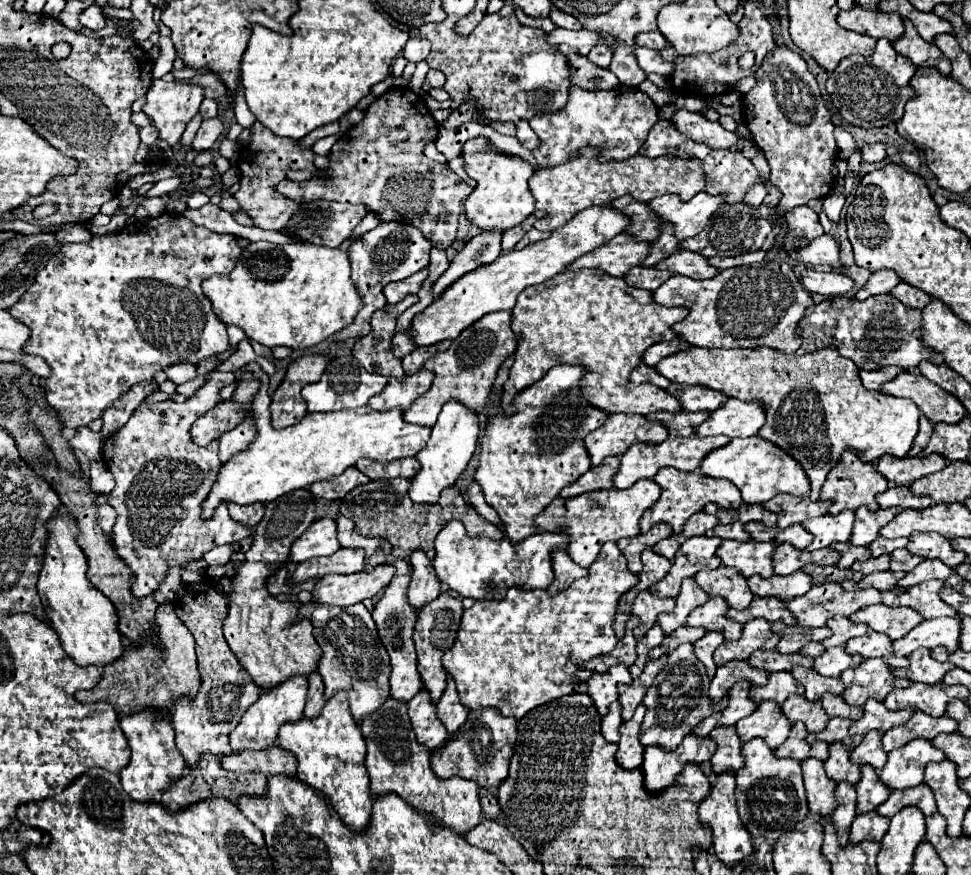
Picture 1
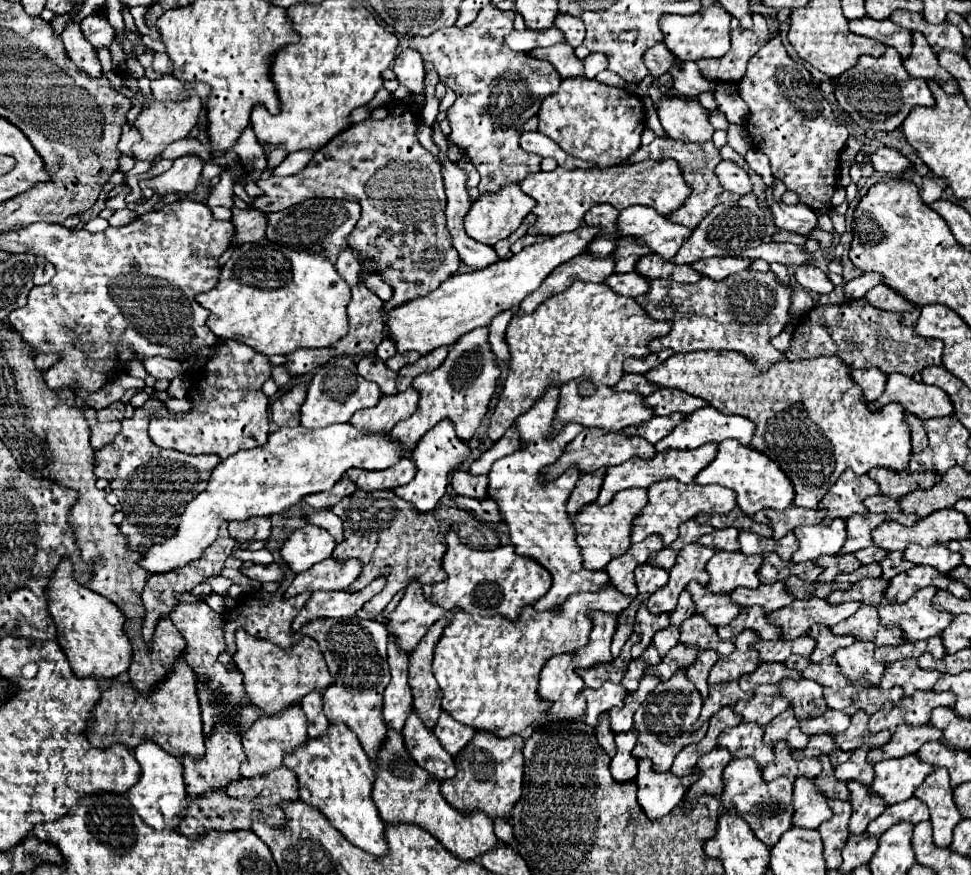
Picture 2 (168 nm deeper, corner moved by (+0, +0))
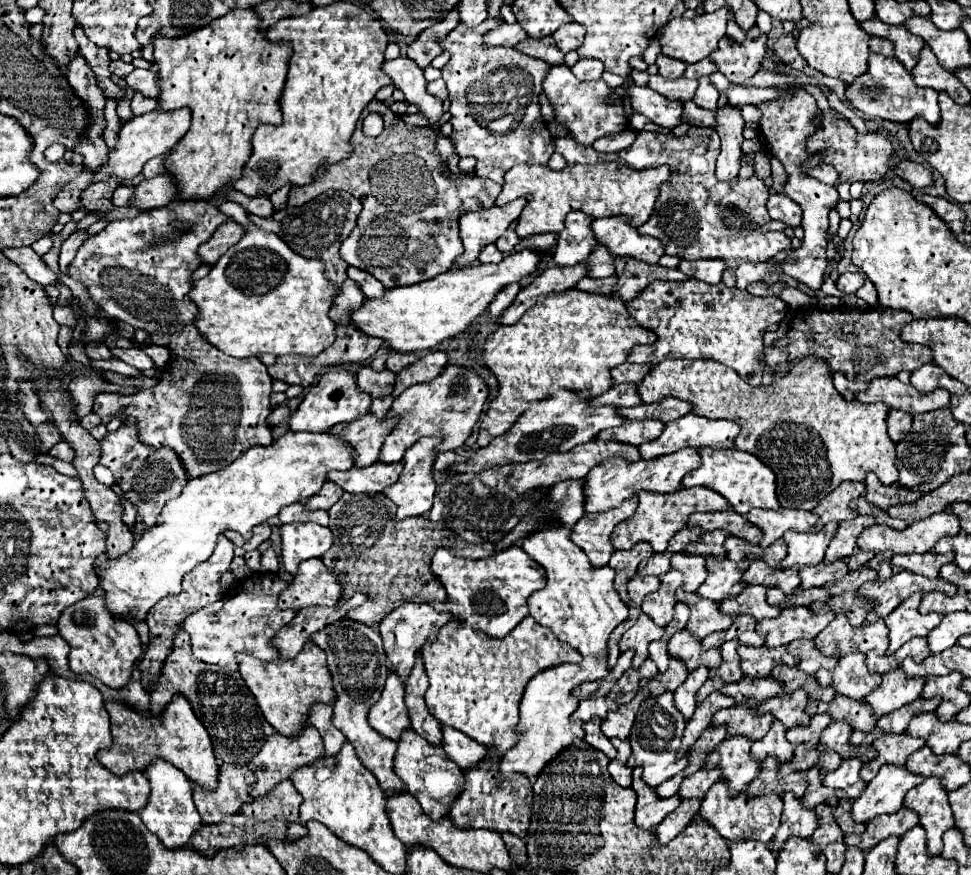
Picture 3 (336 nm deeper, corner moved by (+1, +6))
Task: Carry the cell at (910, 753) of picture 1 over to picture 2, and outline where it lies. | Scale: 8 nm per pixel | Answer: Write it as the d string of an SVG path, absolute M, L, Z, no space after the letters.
M917 755L887 759L877 763L873 769L875 779L869 787L869 793L881 797L887 807L913 797L913 791L925 781L929 773L933 773L933 767L921 763Z

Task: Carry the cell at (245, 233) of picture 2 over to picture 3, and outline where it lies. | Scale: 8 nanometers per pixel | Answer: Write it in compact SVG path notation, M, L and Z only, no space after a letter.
M228 219L226 223L222 223L216 233L208 239L208 243L200 245L200 259L204 263L214 265L232 245L236 245L244 235L244 227L240 227L240 223Z

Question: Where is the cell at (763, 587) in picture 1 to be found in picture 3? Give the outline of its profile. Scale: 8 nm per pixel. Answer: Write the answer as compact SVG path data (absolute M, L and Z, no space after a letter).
M746 585L740 595L724 599L720 603L720 609L724 609L724 613L728 613L728 615L752 613L758 621L764 617L778 617L780 607L768 605L766 591L768 591L768 587L764 587L764 585Z

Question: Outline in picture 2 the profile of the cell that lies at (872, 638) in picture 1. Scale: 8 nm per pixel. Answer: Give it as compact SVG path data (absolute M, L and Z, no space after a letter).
M855 641L853 645L839 649L833 657L837 665L841 667L843 675L855 685L855 687L873 687L879 685L885 665L877 663L873 659L875 645L869 641Z

